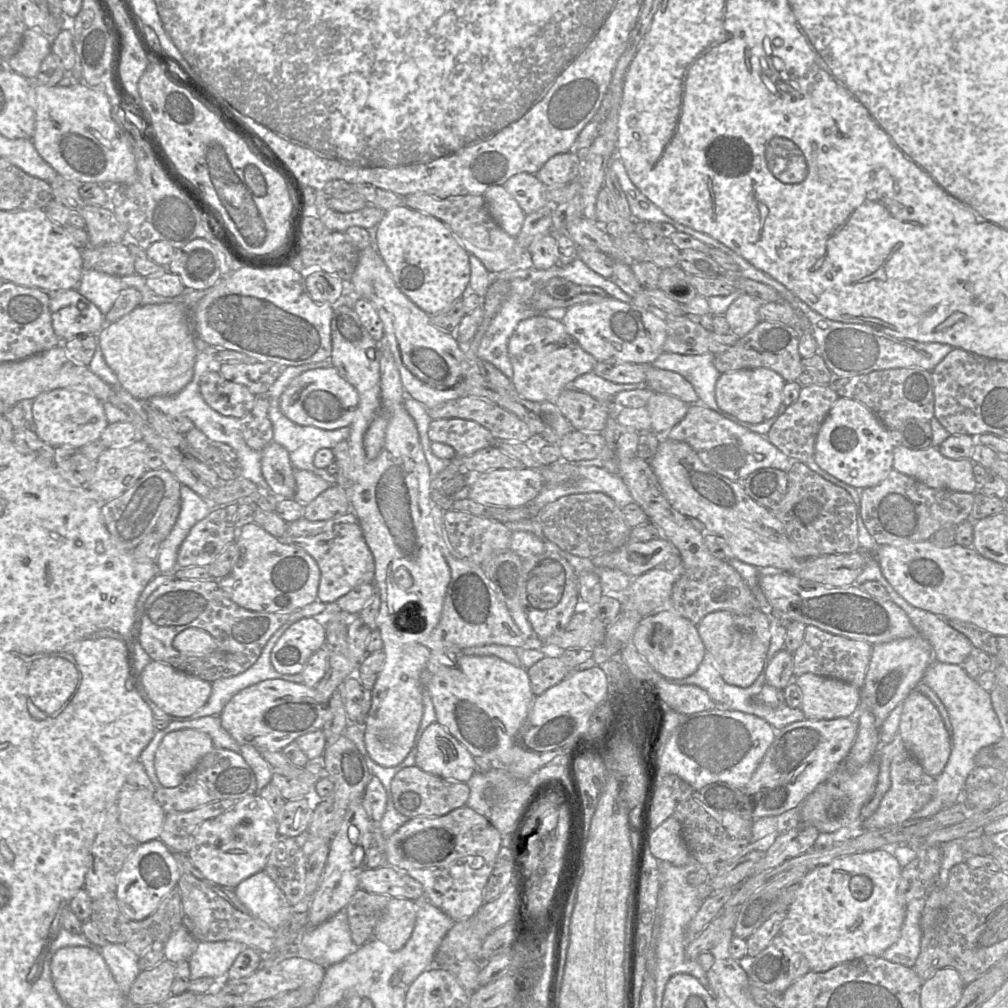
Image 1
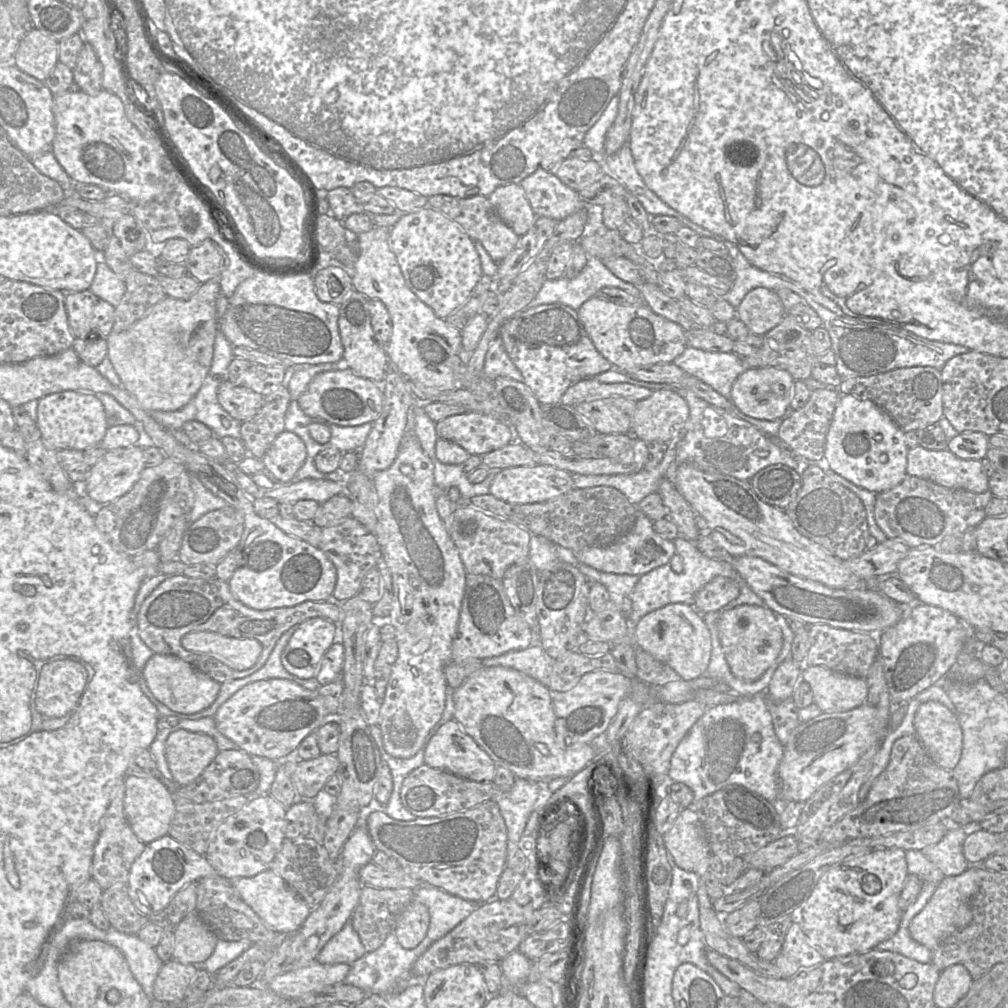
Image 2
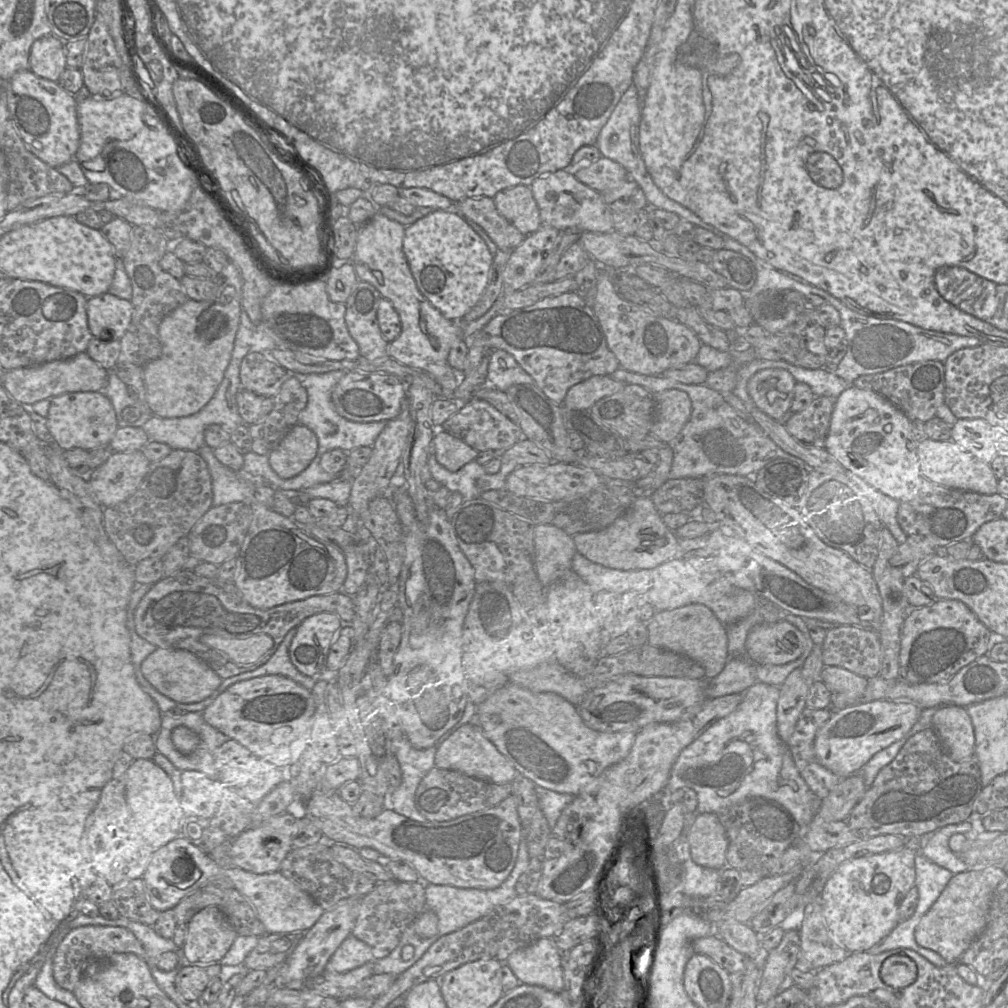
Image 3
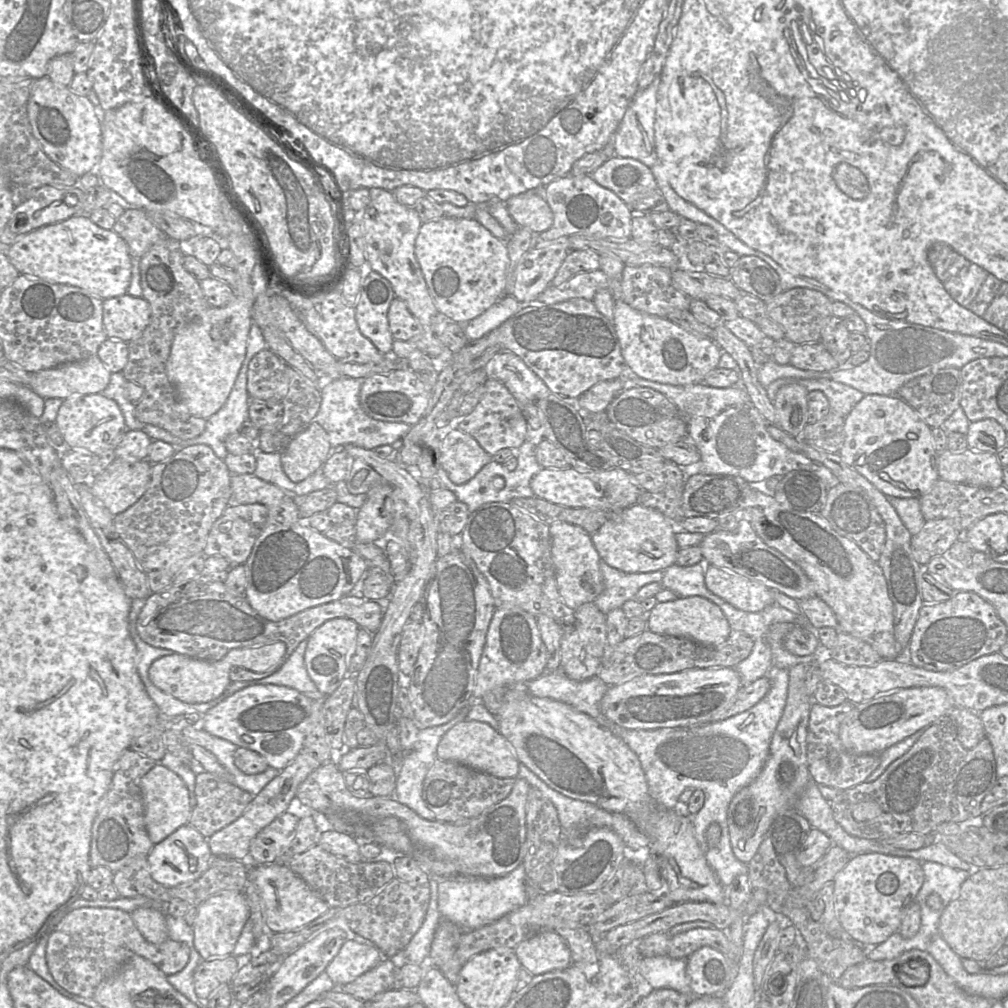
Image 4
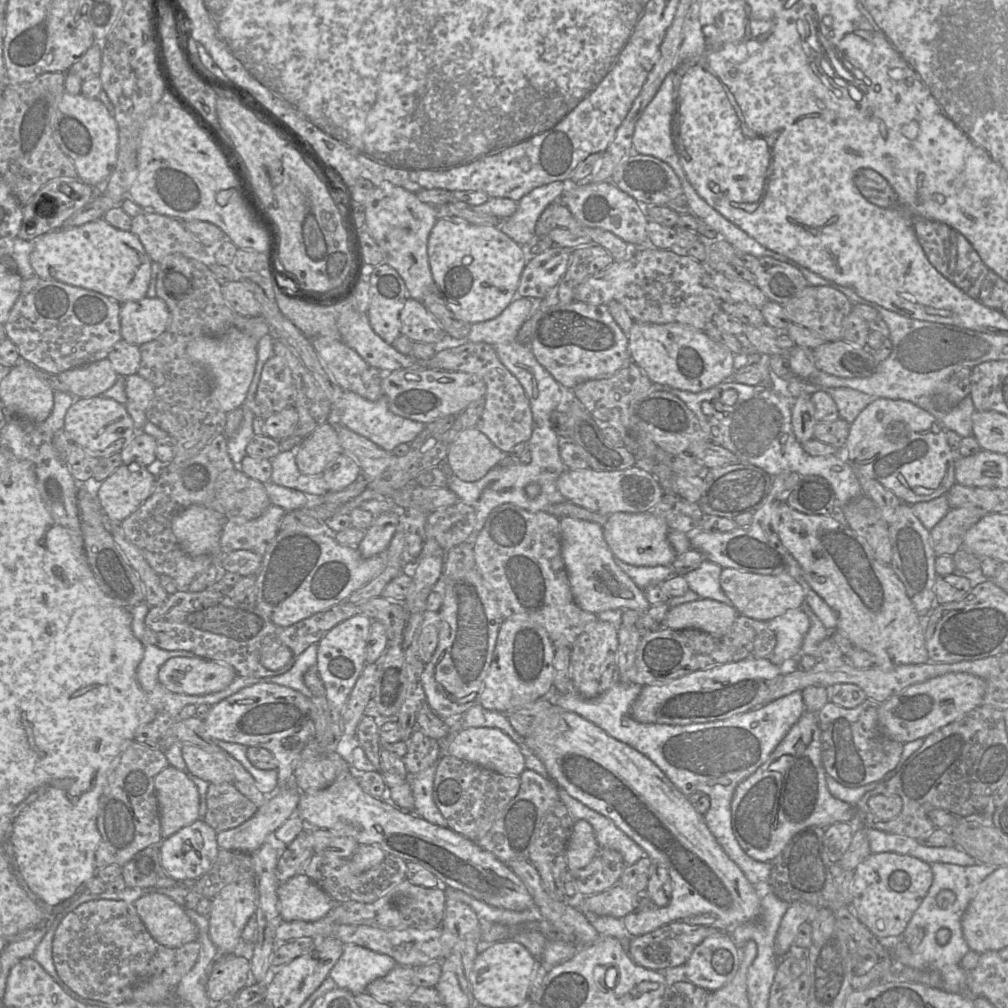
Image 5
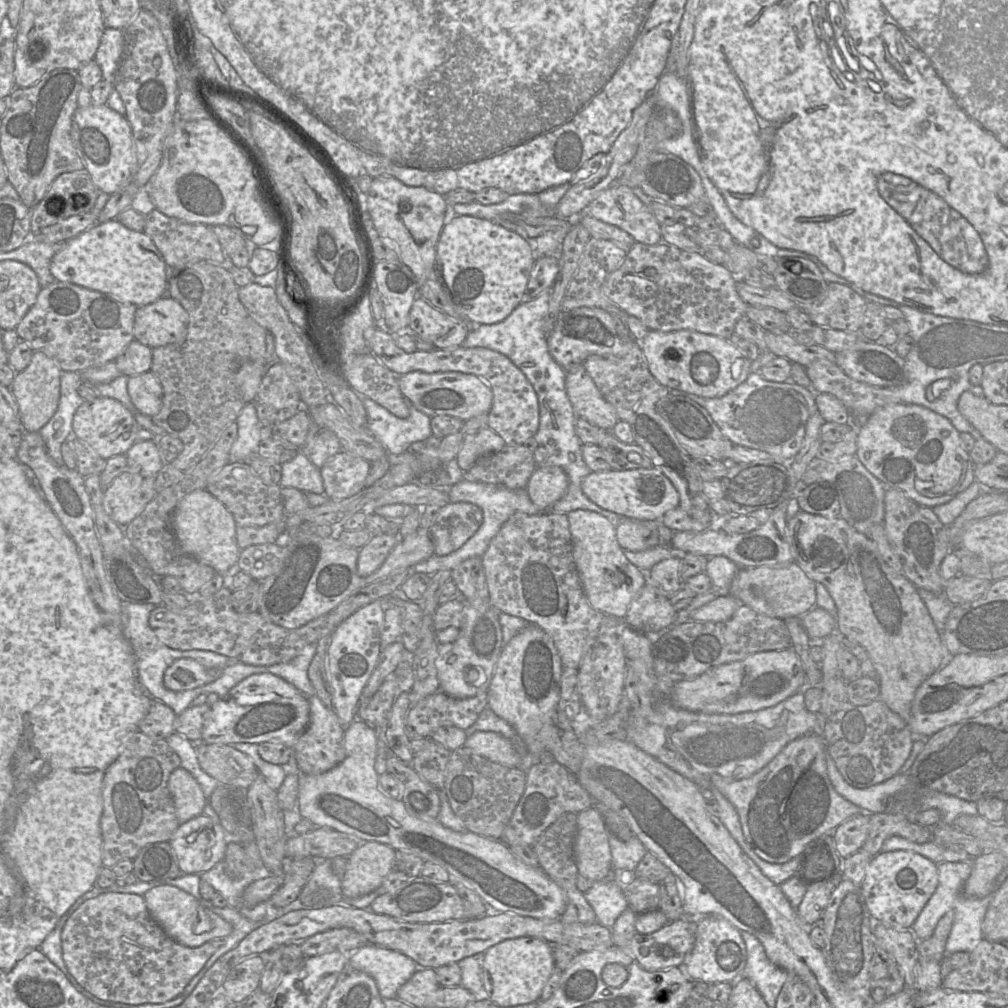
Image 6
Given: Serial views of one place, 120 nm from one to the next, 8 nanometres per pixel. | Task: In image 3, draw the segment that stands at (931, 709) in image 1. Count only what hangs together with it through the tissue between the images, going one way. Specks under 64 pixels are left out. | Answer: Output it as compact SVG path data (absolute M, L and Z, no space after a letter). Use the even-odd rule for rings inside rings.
M939 707L932 718L932 727L939 736L943 749L954 761L962 761L974 755L974 727L965 707Z

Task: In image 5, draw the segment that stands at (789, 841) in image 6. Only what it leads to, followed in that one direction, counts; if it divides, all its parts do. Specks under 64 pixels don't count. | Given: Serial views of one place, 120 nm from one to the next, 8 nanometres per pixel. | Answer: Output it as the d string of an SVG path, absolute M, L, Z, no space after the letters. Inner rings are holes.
M805 710L769 758L736 787L731 802L732 830L740 847L754 860L771 863L791 838L805 828L817 826L825 829L839 822L855 823L855 807L835 798L827 787L821 749L821 731L816 713Z

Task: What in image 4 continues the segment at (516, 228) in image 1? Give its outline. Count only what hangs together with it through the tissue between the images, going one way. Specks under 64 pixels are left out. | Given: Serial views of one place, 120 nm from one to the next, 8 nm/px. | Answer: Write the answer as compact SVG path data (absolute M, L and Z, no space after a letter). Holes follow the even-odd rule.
M528 190L506 201L508 212L520 228L528 228L535 233L549 229L553 224L553 213L546 200Z

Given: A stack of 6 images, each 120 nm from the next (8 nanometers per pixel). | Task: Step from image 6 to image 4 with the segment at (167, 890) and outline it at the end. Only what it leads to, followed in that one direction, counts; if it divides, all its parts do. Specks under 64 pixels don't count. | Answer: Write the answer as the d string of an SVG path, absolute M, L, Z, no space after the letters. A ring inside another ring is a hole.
M139 907L131 914L135 926L152 944L161 944L168 939L167 916L160 909Z

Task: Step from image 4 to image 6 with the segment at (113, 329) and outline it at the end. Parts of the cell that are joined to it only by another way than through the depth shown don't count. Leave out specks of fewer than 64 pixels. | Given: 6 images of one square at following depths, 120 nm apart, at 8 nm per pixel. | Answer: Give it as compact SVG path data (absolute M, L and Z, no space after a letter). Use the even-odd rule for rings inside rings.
M164 295L153 303L138 306L134 315L134 340L150 347L162 347L183 341L189 315L174 298Z

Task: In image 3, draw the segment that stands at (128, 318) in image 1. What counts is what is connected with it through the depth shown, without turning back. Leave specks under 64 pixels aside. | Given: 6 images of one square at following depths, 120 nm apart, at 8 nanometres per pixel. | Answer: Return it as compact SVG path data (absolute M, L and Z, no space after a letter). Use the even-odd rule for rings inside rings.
M229 262L216 276L217 293L214 297L195 301L187 300L161 321L158 329L162 344L159 358L147 363L143 369L146 401L153 415L162 418L179 418L200 411L214 396L230 363L235 337L241 317L243 278L239 268Z

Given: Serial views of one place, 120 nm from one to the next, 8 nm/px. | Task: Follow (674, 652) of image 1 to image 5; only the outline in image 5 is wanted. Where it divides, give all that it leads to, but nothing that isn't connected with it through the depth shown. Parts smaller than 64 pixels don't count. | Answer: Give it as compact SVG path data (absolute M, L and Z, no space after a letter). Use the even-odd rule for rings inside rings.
M700 598L670 607L661 626L674 630L698 629L721 636L728 631L737 615L732 604Z

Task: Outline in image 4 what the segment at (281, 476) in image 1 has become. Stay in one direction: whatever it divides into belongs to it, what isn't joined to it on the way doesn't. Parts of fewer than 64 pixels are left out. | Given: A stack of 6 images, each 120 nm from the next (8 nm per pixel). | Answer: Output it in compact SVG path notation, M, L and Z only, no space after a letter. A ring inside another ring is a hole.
M313 421L281 452L283 471L292 482L301 482L322 468L332 452L327 432Z

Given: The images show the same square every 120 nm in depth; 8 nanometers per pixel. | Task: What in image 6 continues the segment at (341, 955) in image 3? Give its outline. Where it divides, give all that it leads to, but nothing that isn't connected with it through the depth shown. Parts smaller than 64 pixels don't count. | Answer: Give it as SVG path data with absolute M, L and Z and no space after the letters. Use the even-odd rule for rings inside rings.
M375 945L356 949L349 956L347 966L371 976L383 999L396 998L397 990L418 970L418 964L408 956Z

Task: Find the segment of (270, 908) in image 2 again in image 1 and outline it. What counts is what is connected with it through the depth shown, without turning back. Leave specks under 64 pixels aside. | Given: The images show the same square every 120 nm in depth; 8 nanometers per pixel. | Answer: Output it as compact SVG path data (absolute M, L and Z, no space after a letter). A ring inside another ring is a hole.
M265 871L244 879L234 890L238 900L252 916L273 929L278 928L293 913L284 893Z

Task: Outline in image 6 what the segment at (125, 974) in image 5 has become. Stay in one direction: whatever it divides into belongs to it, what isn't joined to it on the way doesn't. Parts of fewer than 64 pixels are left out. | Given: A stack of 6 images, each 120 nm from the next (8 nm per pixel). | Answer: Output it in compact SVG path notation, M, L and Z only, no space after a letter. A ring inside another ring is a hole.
M116 892L102 893L99 896L86 900L69 916L61 933L62 957L69 973L75 978L75 980L85 990L99 999L133 1005L164 1003L181 995L184 988L189 984L192 978L199 973L224 941L225 939L215 939L198 947L183 946L168 937L163 929L154 921L147 909L143 896Z

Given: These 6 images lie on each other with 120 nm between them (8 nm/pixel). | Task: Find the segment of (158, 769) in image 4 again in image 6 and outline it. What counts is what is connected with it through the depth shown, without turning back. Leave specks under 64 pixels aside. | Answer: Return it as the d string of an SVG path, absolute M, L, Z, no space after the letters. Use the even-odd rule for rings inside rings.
M175 769L169 777L168 788L180 824L203 814L206 805L204 792L188 770Z

